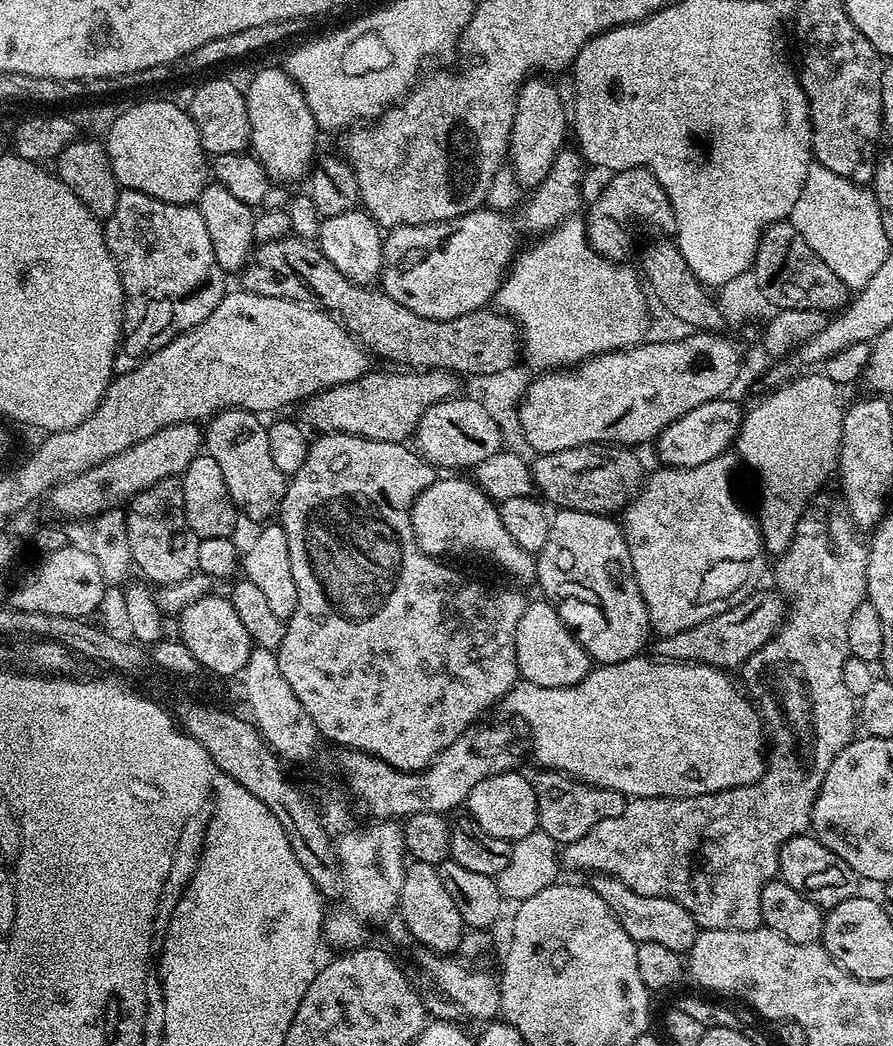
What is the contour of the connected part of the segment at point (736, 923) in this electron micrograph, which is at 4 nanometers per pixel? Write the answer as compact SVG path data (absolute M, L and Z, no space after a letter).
M820 508L813 516L808 516L809 514L801 515L800 521L796 524L796 533L792 536L792 541L788 543L788 549L779 553L777 560L780 561L776 564L776 572L780 575L779 595L786 598L787 603L790 605L786 612L786 619L772 639L767 640L742 665L745 682L750 687L756 688L758 695L766 695L769 688L774 695L780 696L780 700L775 700L772 696L764 696L760 700L761 705L759 704L762 709L763 719L770 725L770 759L767 761L760 779L755 784L743 784L740 788L726 788L720 792L703 792L701 796L638 796L629 799L622 814L618 814L617 817L602 818L584 837L563 845L562 864L565 869L577 868L580 872L588 872L587 874L612 876L614 879L623 882L625 889L629 893L637 896L670 898L674 902L678 902L678 906L686 906L686 910L690 910L690 914L694 914L694 922L699 924L701 929L717 928L718 930L745 932L763 925L762 892L771 880L777 879L780 871L780 851L782 846L791 836L805 835L811 829L812 807L816 801L816 795L820 792L822 782L826 778L834 758L847 744L852 743L858 732L858 700L857 697L850 694L850 690L846 690L846 682L842 682L842 666L850 655L848 639L846 638L846 630L850 630L850 614L854 614L854 610L865 600L868 594L868 550L865 541L862 542L858 537L852 536L852 532L854 533L853 525L845 519L841 509L837 508L832 508L829 512L824 508Z

